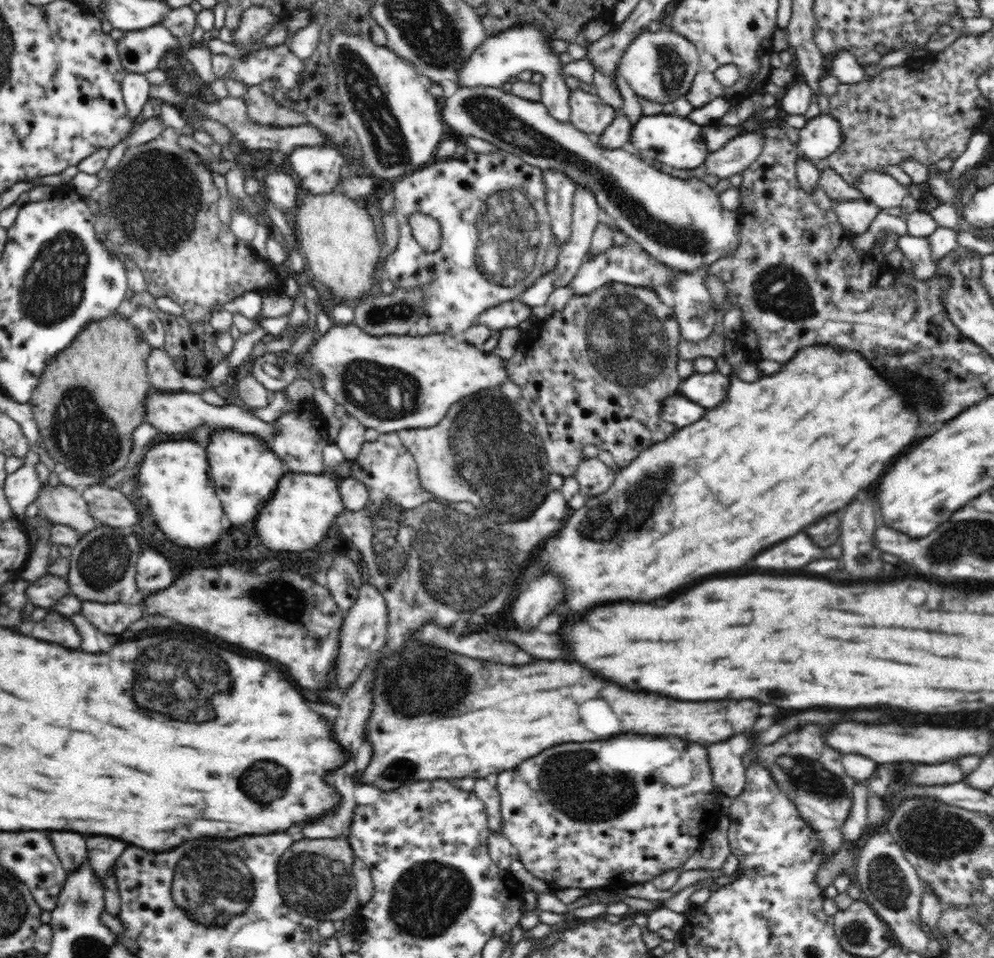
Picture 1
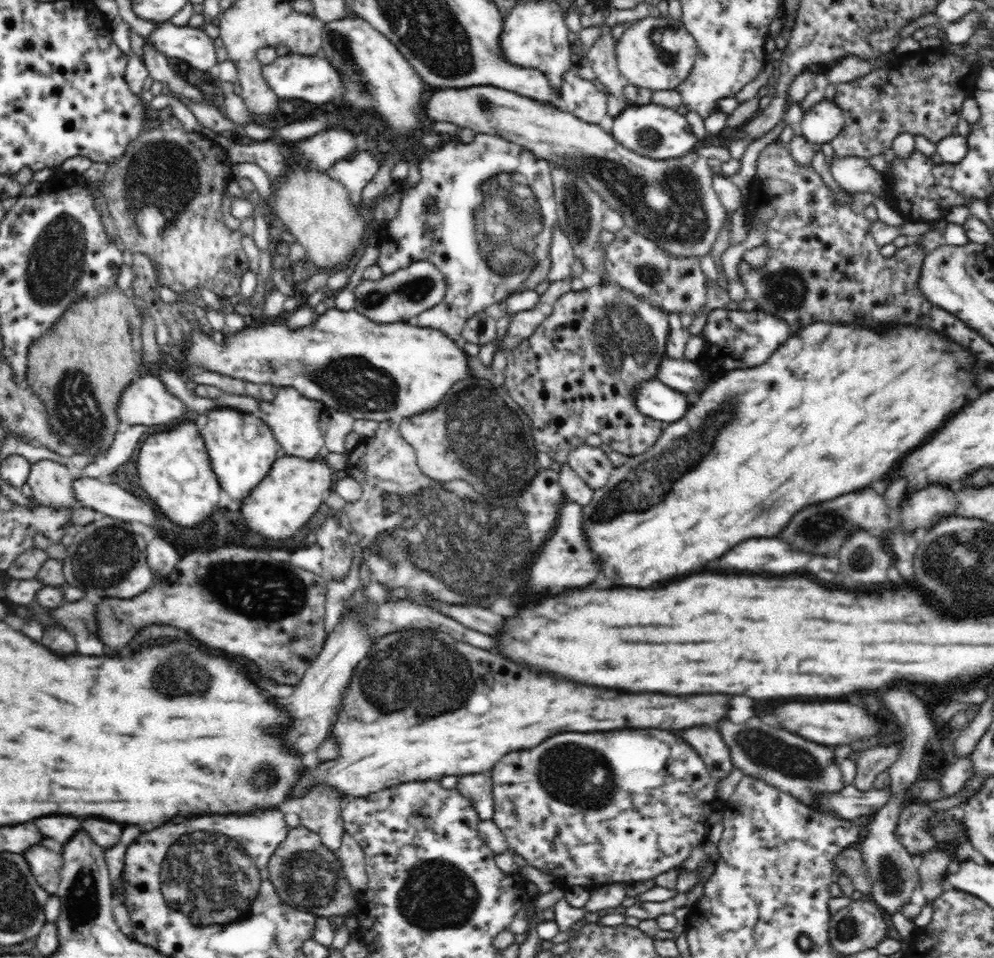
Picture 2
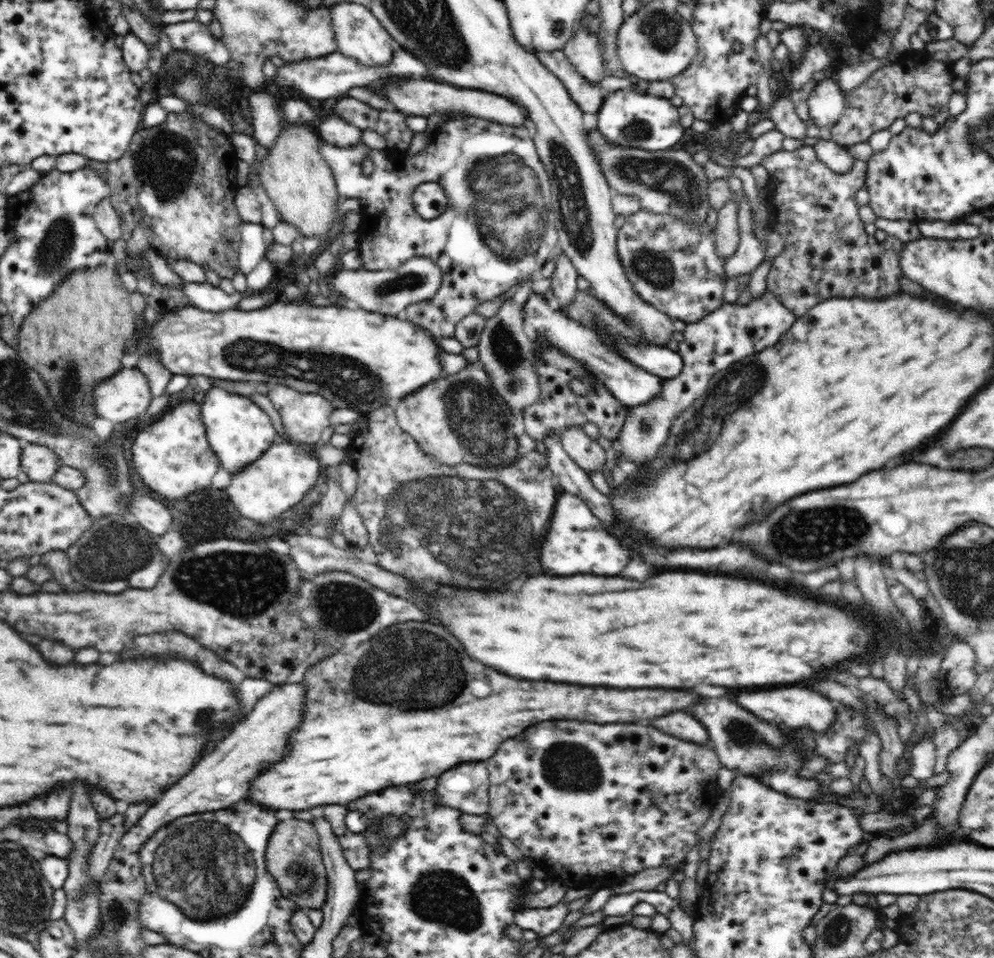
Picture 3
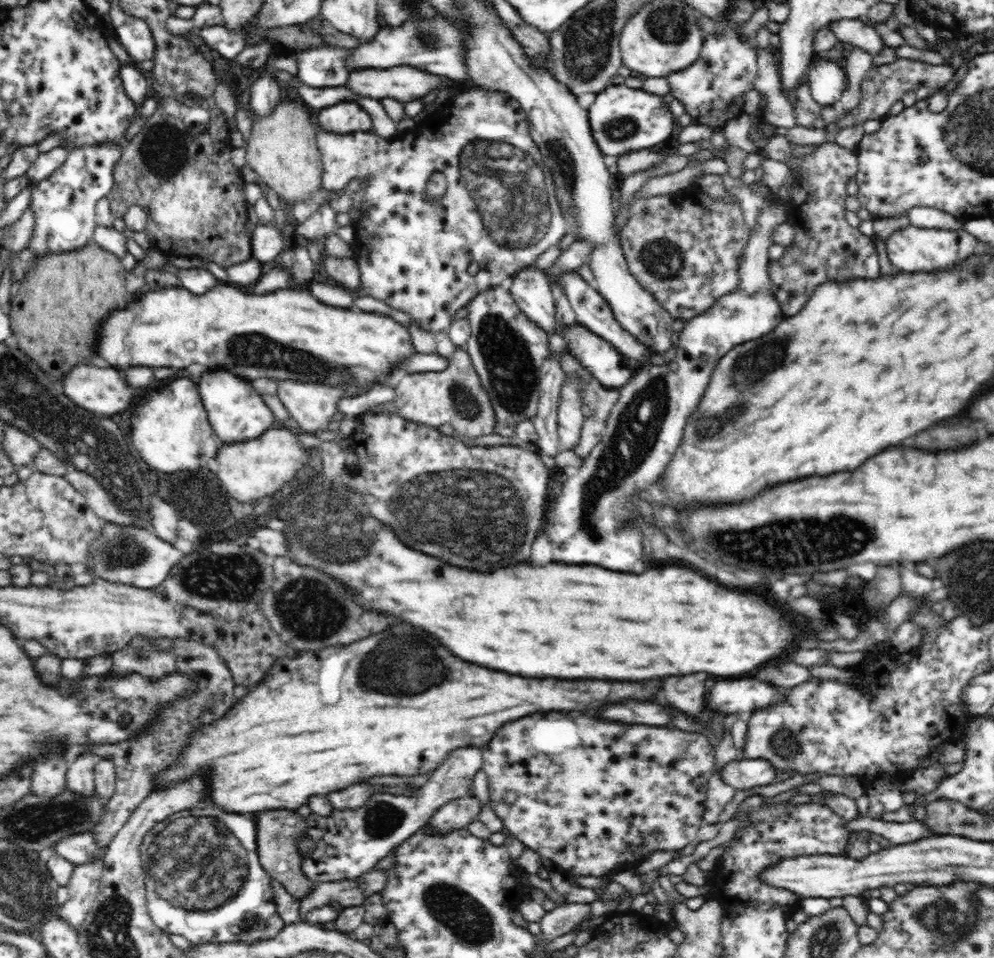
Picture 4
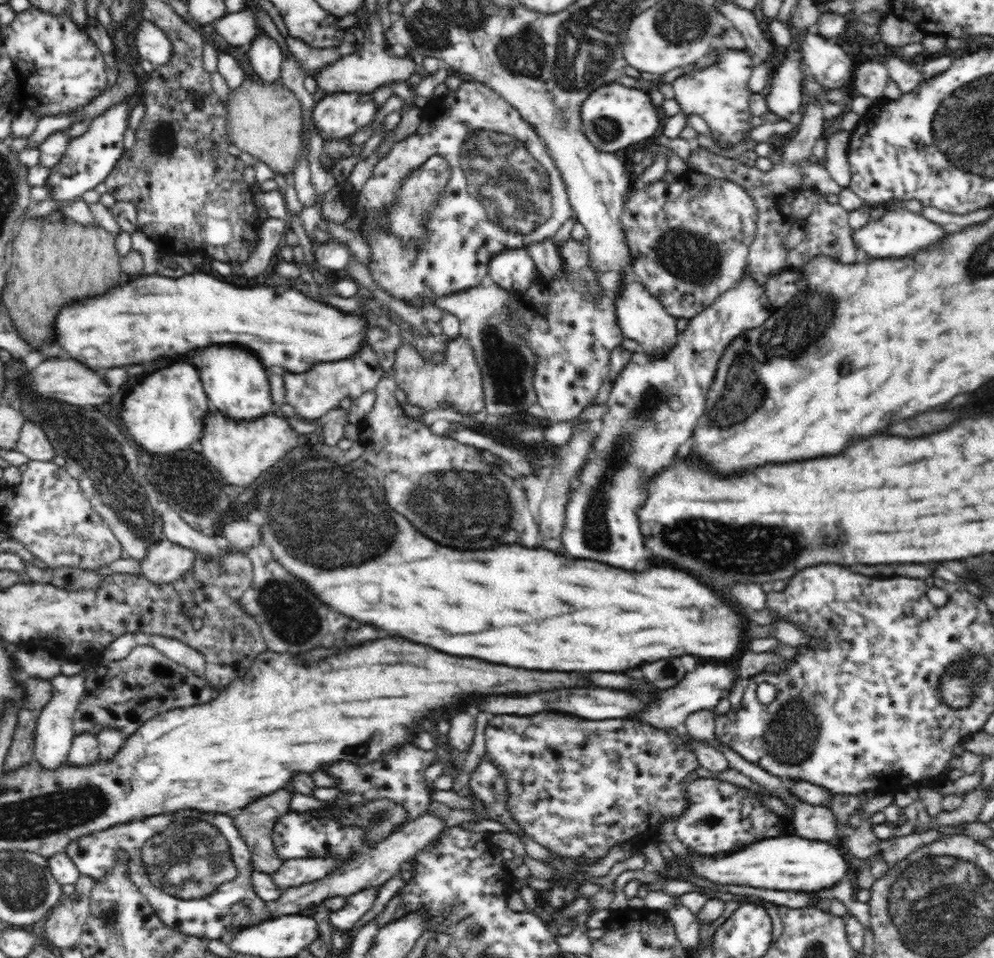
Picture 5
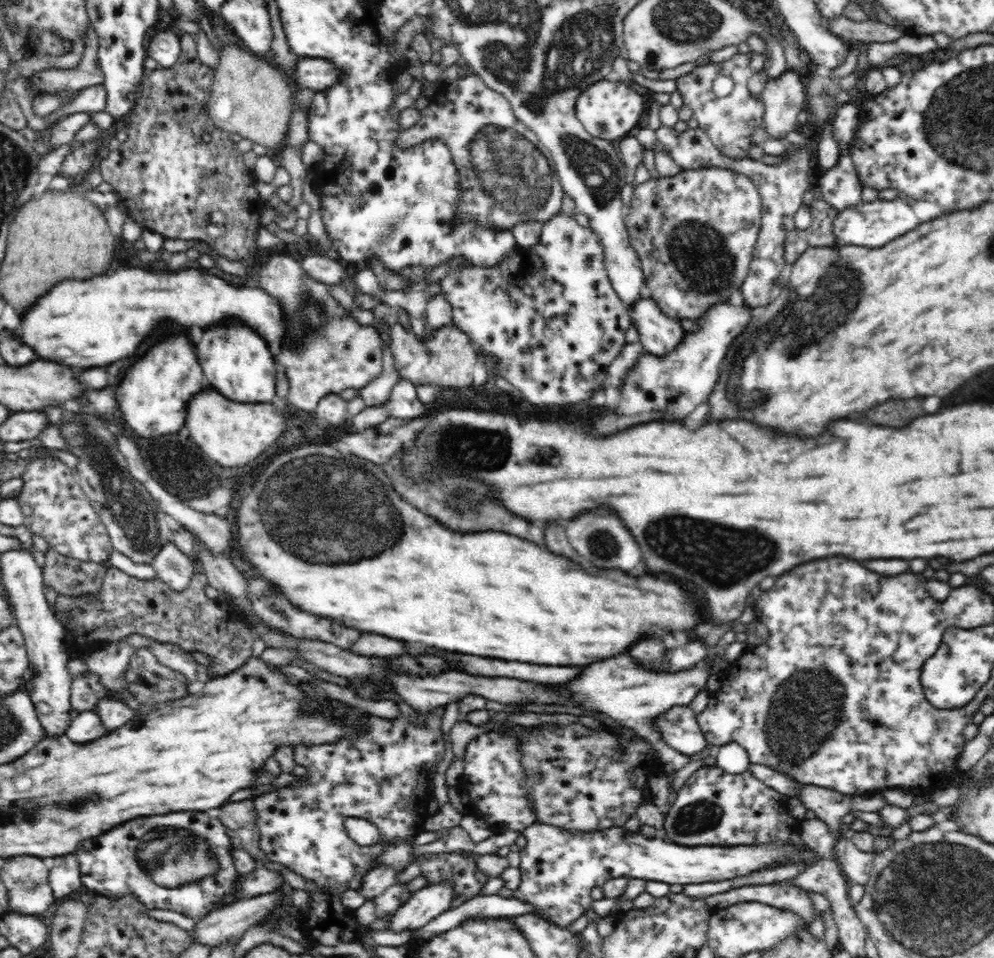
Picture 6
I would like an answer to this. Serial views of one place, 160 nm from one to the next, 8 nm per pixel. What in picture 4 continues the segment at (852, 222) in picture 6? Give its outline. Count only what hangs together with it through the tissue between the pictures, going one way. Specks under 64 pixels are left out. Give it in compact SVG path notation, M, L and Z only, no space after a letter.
M910 224L898 229L887 241L886 251L891 264L897 271L903 272L936 272L952 270L958 262L969 260L976 254L978 238L962 230L938 230L937 228L918 228Z

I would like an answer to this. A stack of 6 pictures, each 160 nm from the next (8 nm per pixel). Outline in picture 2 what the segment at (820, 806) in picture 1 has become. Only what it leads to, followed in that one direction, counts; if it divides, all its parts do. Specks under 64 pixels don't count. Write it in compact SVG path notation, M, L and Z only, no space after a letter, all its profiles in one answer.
M758 718L746 724L734 724L724 720L717 728L724 742L730 747L733 766L745 775L754 775L782 792L791 794L812 810L821 810L831 816L838 814L818 805L818 794L836 794L846 785L841 770L834 760L834 751L827 745L819 745L779 726L768 726Z

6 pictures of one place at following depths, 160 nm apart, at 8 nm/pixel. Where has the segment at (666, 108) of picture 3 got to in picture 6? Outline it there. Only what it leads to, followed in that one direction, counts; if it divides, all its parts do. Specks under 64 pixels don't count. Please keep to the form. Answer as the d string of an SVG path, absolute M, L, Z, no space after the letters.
M608 78L590 84L576 98L574 110L577 119L594 138L600 138L610 143L619 141L634 130L644 114L644 98L641 94L618 79Z

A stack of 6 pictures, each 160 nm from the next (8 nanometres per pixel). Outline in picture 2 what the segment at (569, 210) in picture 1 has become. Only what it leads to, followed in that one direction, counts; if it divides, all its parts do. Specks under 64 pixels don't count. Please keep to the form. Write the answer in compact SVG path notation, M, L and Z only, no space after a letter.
M558 223L554 225L552 231L552 242L549 250L551 269L547 274L547 280L550 283L570 277L574 263L577 261L572 250L572 243L570 243L568 235L560 229Z

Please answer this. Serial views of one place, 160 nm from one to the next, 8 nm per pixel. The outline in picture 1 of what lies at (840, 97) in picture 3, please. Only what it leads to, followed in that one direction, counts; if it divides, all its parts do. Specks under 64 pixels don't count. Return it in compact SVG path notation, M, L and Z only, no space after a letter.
M820 114L799 130L798 153L806 160L826 160L840 148L842 128L832 115Z

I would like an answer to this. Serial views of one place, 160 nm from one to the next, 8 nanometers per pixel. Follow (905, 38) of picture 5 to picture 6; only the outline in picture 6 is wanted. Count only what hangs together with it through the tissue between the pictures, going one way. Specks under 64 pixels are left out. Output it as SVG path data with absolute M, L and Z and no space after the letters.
M845 15L828 21L829 30L840 36L848 43L861 42L862 45L872 42L896 42L896 40L905 36L904 30L888 26L882 21L854 22Z

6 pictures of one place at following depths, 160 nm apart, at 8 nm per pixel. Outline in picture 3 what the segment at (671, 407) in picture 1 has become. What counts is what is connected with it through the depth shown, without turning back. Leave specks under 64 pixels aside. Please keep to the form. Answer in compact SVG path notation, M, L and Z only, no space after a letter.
M531 292L522 307L522 312L523 318L532 324L539 338L556 345L564 353L582 363L623 405L642 406L648 404L652 398L660 396L662 378L650 374L628 358L620 356L618 351L606 346L595 332L563 314L556 305L548 304L542 294Z

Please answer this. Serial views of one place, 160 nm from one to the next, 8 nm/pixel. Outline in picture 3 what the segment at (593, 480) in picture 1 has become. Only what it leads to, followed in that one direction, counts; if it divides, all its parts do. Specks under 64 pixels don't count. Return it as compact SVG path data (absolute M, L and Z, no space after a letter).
M582 426L566 428L560 434L563 449L582 470L604 472L610 461L609 451L584 433Z

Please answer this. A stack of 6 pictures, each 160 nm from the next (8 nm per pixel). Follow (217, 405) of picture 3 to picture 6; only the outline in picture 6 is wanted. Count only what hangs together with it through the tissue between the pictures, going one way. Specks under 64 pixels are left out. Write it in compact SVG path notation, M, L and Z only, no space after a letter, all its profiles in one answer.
M236 322L230 326L214 326L202 334L196 346L198 362L204 369L204 380L208 387L215 388L228 400L234 402L276 402L276 363L267 342L254 334L249 326Z

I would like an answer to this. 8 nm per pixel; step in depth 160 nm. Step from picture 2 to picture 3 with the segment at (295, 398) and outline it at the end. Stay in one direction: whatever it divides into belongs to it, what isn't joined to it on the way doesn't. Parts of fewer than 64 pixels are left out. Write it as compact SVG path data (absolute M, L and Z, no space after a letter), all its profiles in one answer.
M272 385L267 396L280 413L284 432L289 442L300 445L320 444L322 431L329 425L330 415L335 409L331 402L319 394L298 392L286 385Z

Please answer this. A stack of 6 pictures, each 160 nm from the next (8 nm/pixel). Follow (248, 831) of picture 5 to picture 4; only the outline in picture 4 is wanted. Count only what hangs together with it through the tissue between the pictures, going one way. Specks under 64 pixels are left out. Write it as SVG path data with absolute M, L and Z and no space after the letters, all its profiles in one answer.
M278 808L278 810L264 810L254 813L256 817L256 845L258 845L258 856L260 864L267 870L267 873L277 880L288 894L291 894L299 901L306 898L316 882L304 875L302 862L305 856L298 851L298 838L307 836L308 825L304 817L297 811Z

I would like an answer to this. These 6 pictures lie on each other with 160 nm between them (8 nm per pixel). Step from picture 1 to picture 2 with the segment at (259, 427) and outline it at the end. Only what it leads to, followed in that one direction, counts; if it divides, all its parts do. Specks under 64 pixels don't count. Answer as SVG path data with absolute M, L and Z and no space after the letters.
M145 371L130 386L122 392L120 396L120 406L118 406L118 416L120 416L120 425L146 425L146 426L172 426L180 423L182 420L191 418L193 414L190 408L185 405L177 396L174 396L158 376L150 371Z

